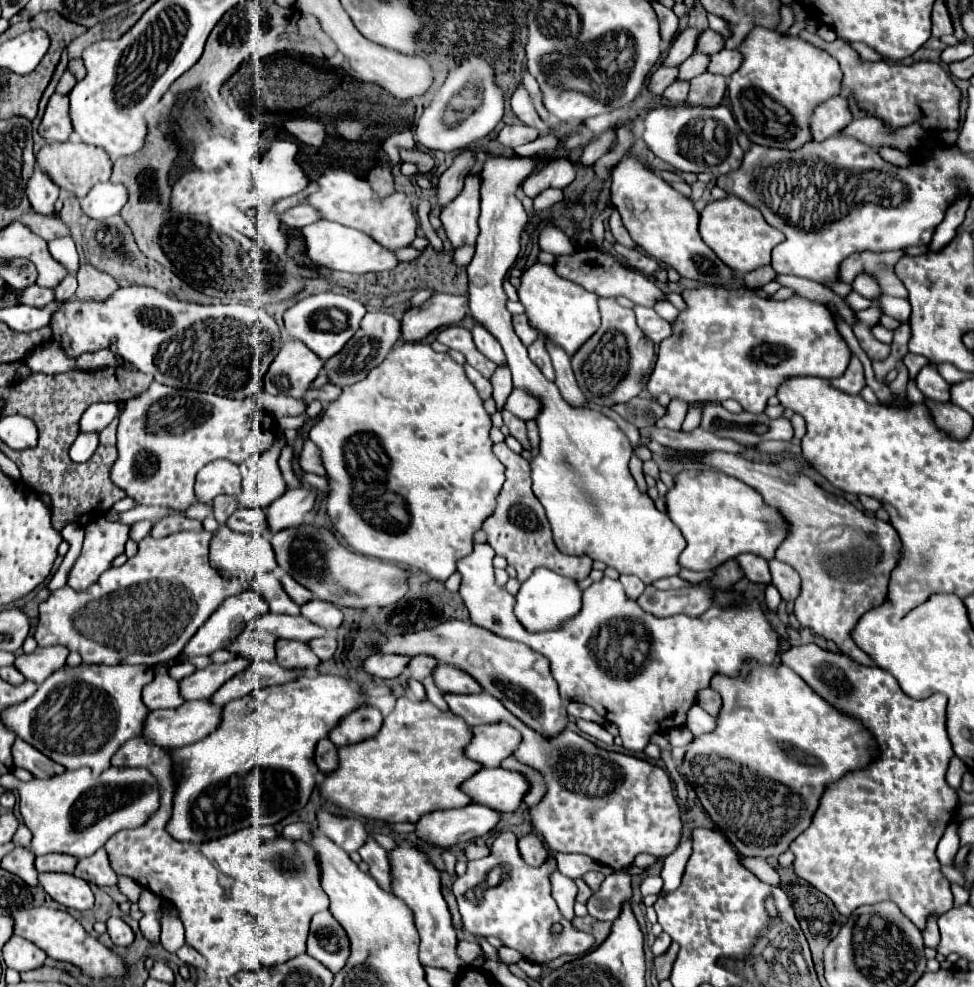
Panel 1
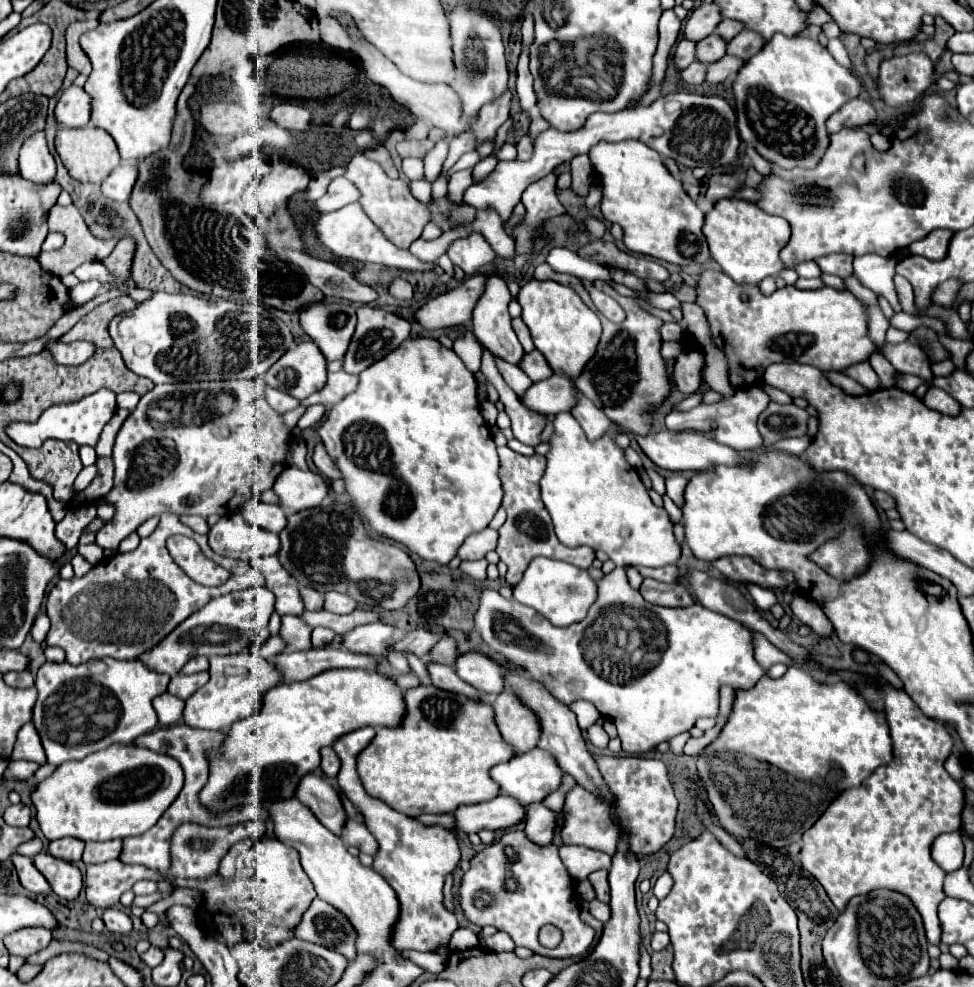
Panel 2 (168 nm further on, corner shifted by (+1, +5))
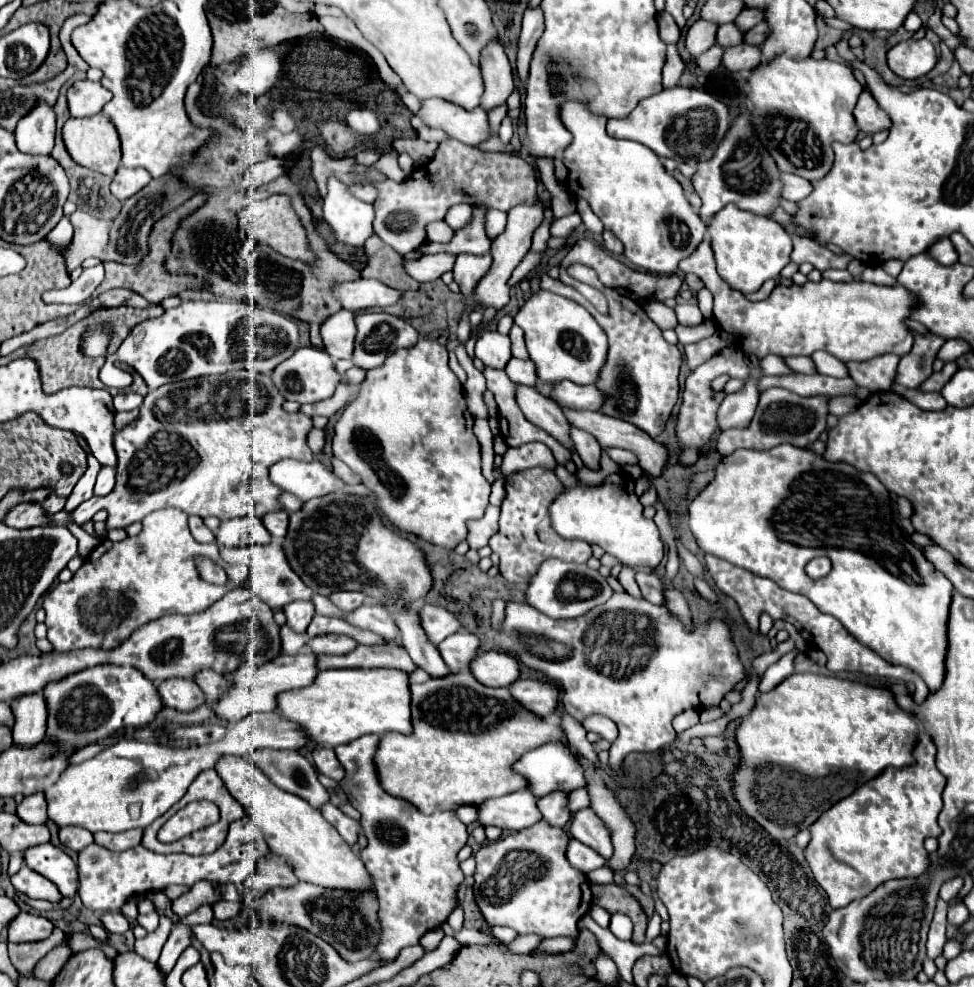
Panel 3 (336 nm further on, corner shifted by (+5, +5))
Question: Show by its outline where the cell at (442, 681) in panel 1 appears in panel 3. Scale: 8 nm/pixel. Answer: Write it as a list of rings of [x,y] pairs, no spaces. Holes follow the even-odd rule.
[[[487,651],[479,653],[473,663],[471,671],[483,685],[489,687],[507,687],[519,679],[519,661],[503,651]]]

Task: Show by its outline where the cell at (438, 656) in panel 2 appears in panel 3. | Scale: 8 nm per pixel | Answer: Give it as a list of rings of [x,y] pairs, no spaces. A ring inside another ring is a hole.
[[[461,629],[453,635],[449,635],[445,641],[441,641],[437,645],[443,661],[447,663],[451,673],[459,673],[461,669],[467,669],[469,663],[473,661],[473,657],[479,651],[479,637]]]

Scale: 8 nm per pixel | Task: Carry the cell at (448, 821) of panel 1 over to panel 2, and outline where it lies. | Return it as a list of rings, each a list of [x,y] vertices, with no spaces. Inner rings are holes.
[[[497,795],[495,799],[483,803],[459,805],[455,811],[451,811],[451,815],[455,817],[455,829],[471,835],[479,833],[481,829],[509,829],[523,819],[525,809],[511,797]]]

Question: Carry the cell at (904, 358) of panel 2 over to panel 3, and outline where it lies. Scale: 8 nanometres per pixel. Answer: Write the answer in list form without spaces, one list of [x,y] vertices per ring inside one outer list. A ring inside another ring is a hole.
[[[709,237],[679,263],[679,271],[695,273],[705,283],[715,299],[713,317],[717,327],[727,333],[737,333],[739,345],[743,339],[743,351],[751,351],[759,359],[769,353],[789,357],[827,351],[841,361],[865,361],[883,353],[897,353],[903,357],[913,347],[913,333],[905,321],[919,301],[899,283],[875,285],[855,279],[849,283],[835,283],[821,279],[819,283],[807,281],[801,287],[795,283],[789,287],[777,285],[767,299],[753,303],[717,275]]]

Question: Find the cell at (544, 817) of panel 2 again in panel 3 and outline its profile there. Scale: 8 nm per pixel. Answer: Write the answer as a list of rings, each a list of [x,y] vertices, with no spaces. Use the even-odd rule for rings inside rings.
[[[551,791],[545,797],[539,799],[539,809],[543,813],[543,819],[553,827],[565,827],[571,819],[569,811],[569,791]]]

